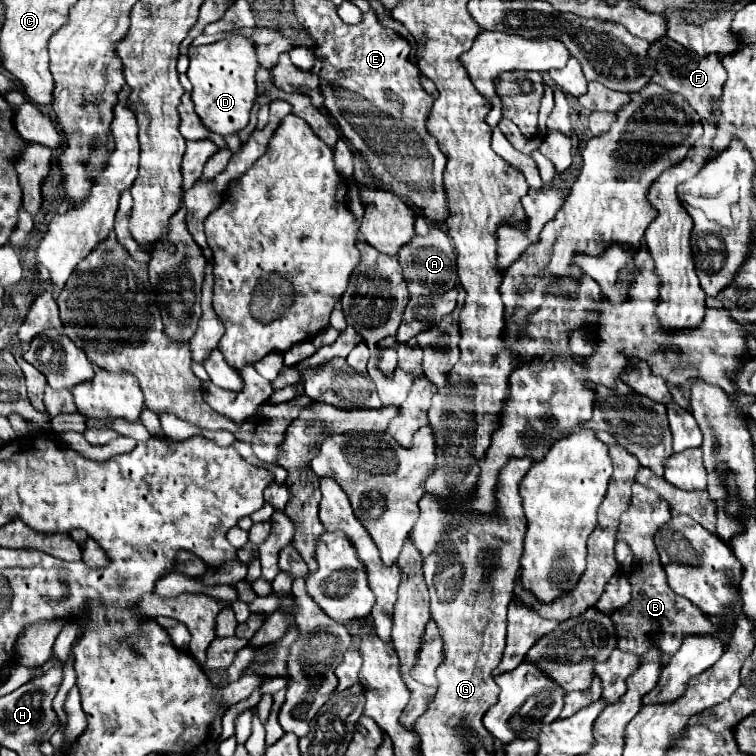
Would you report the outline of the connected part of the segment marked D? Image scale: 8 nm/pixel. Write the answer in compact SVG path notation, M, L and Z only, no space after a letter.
M231 36L215 44L191 46L189 60L187 76L193 84L191 100L205 128L219 136L241 132L249 124L249 112L255 100L255 72L259 64L253 42L245 36Z

